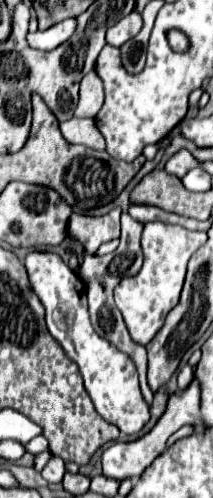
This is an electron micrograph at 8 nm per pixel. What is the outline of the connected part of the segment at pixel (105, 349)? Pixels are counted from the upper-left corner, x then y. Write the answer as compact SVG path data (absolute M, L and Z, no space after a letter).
M55 252L27 254L25 268L35 294L45 306L47 328L51 336L61 344L65 354L79 366L85 390L89 392L97 414L109 424L115 424L127 436L141 432L141 428L149 422L149 406L141 396L137 370L123 352L119 352L113 344L109 344L109 340L99 338L97 332L93 330L87 318L85 284Z

